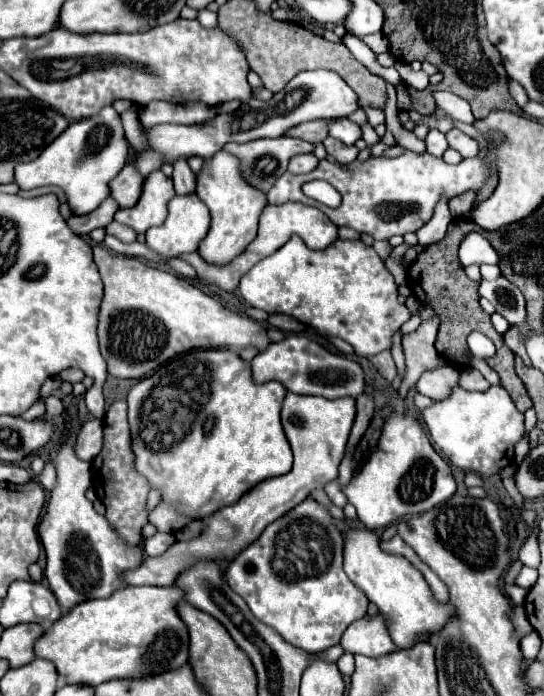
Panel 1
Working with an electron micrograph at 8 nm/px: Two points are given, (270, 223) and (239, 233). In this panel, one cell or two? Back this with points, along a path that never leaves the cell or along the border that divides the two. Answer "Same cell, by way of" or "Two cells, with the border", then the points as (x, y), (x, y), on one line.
Two cells, with the border (233, 260), (243, 254), (247, 246), (255, 239), (258, 232), (260, 215), (263, 213), (266, 205), (268, 205)

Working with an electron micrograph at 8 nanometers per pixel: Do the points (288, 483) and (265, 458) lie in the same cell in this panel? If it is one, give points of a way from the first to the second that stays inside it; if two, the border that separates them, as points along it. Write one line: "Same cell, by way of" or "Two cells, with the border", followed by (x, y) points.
Two cells, with the border (245, 495), (249, 490), (255, 488), (257, 484), (269, 478), (283, 476), (283, 474), (288, 474), (291, 471), (294, 458), (281, 422)

